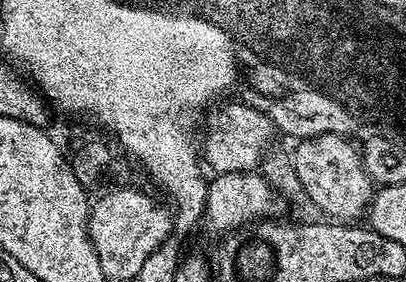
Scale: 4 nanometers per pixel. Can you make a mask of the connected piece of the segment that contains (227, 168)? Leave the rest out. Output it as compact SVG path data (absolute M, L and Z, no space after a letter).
M236 101L224 102L220 111L211 115L207 123L207 132L201 135L201 159L212 167L215 175L237 173L238 171L255 171L260 166L264 155L272 146L271 131L273 125L265 113L253 109L249 104Z

